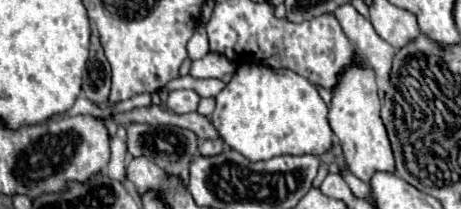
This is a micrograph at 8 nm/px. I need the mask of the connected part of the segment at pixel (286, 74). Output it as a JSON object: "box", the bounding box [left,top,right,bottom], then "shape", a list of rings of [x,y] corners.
{"box":[212,63,334,161],"shape":[[[256,63],[240,65],[232,81],[216,95],[212,123],[226,145],[244,155],[248,161],[264,161],[278,155],[324,155],[334,147],[326,103],[322,101],[318,89],[306,77],[290,69],[270,69]]]}

